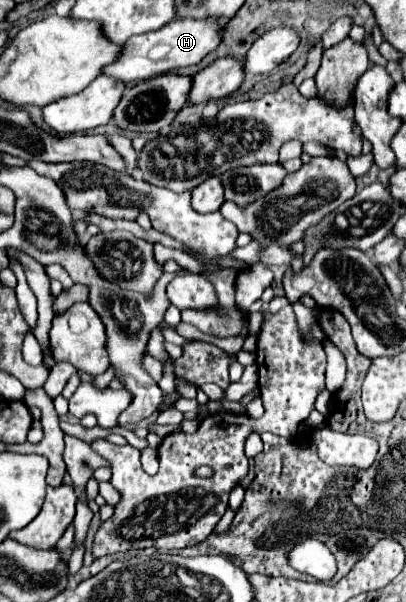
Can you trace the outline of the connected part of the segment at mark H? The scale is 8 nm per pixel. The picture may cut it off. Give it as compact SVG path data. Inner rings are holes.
M175 19L167 23L163 29L149 31L143 35L133 35L123 45L123 51L119 53L119 59L107 67L103 67L101 75L113 77L117 81L125 81L127 87L133 87L141 81L147 81L151 77L169 73L179 67L195 65L199 63L209 51L217 47L217 41L221 39L221 29L225 27L225 21L219 19Z

